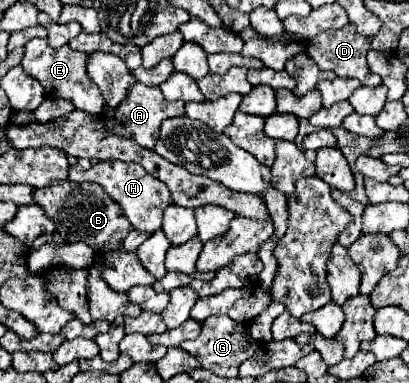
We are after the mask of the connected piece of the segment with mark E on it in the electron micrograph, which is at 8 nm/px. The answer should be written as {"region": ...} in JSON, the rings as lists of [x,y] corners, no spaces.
{"region":[[[32,39],[26,45],[26,55],[22,59],[22,67],[26,69],[26,73],[34,75],[34,79],[40,81],[40,85],[46,89],[46,93],[50,97],[70,99],[76,105],[76,109],[92,113],[92,115],[102,113],[104,99],[102,99],[102,93],[98,91],[96,83],[92,83],[92,79],[86,73],[86,55],[70,49],[68,45],[60,47],[60,49],[52,49],[48,45],[48,39]]]}

